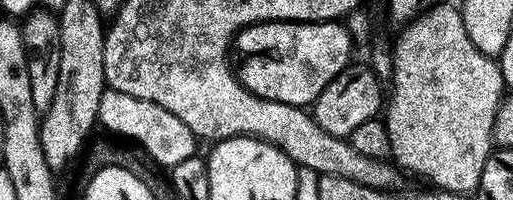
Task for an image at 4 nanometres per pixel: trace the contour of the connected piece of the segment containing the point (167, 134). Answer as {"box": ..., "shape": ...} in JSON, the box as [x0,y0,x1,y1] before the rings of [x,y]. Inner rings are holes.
{"box":[98,88,197,170],"shape":[[[107,88],[101,94],[98,123],[102,127],[104,124],[112,132],[112,137],[122,138],[138,146],[163,170],[177,166],[177,162],[185,162],[185,158],[194,156],[197,152],[197,137],[193,130],[189,130],[189,126],[185,126],[185,122],[181,122],[181,118],[177,118],[177,114],[169,114],[169,110],[165,110],[165,106],[157,106],[157,102],[133,98],[133,94],[121,94],[117,90]]]}

